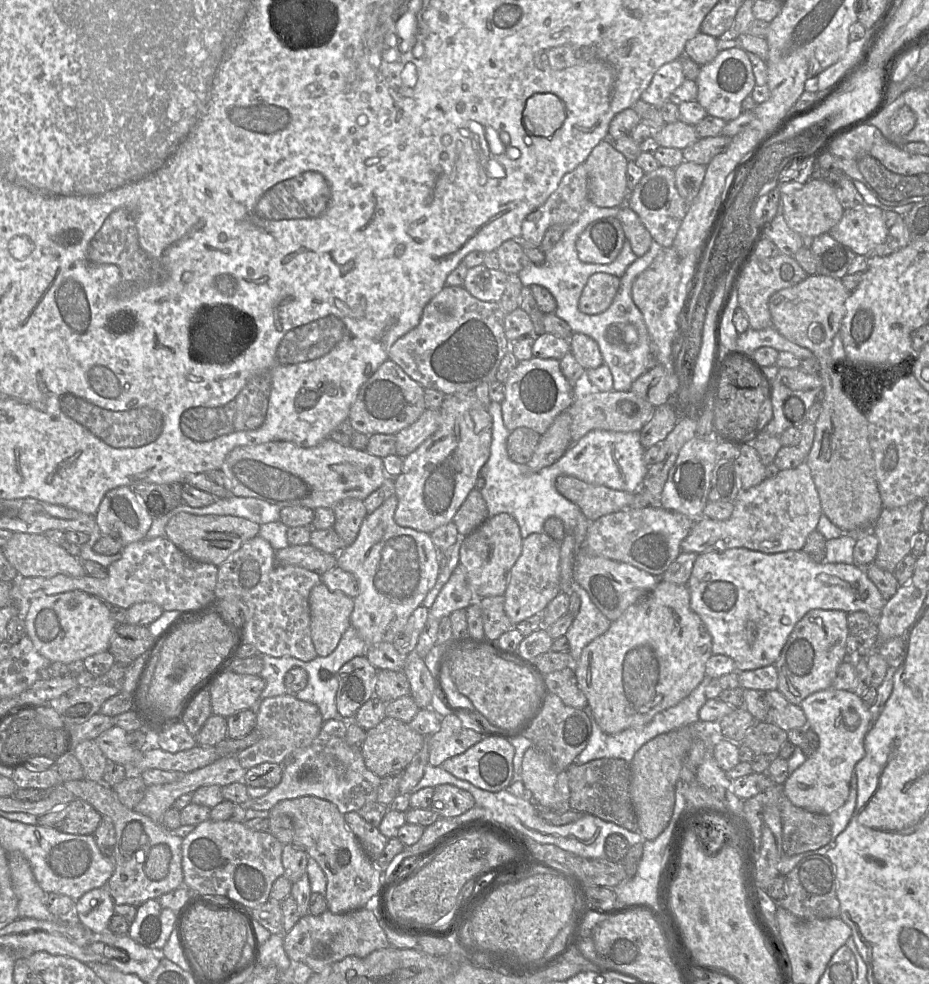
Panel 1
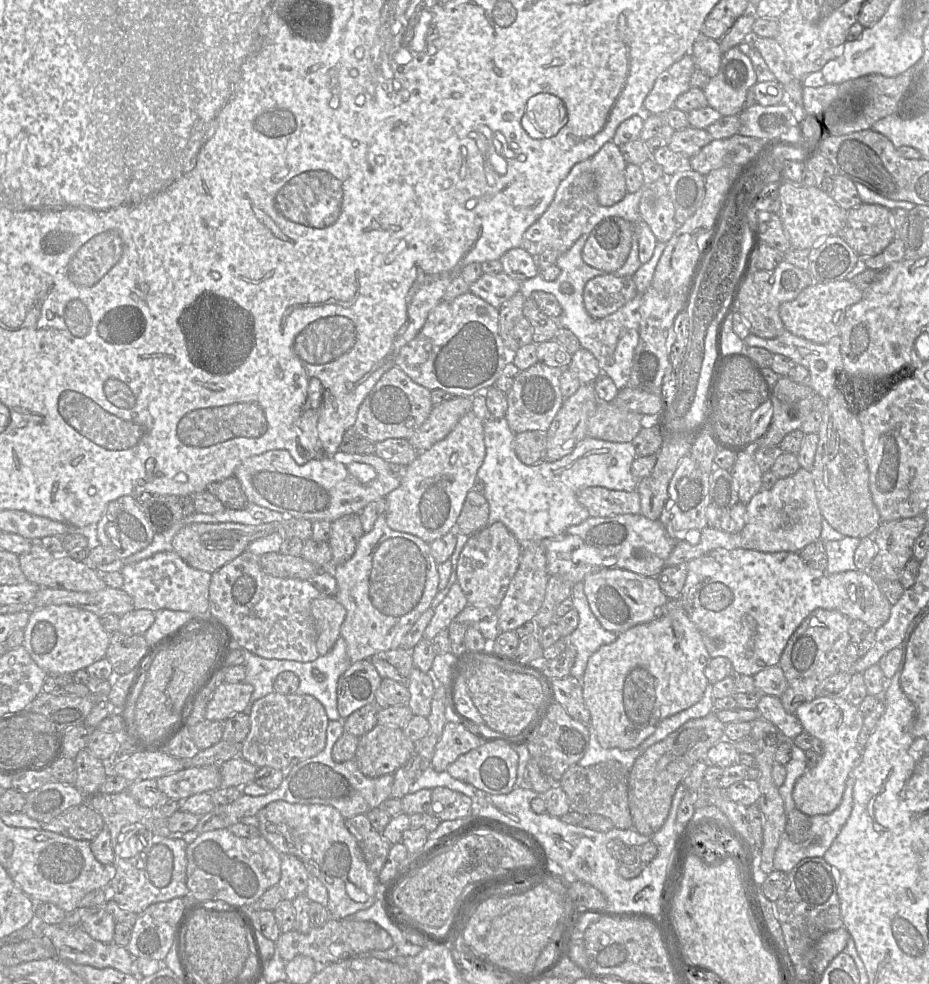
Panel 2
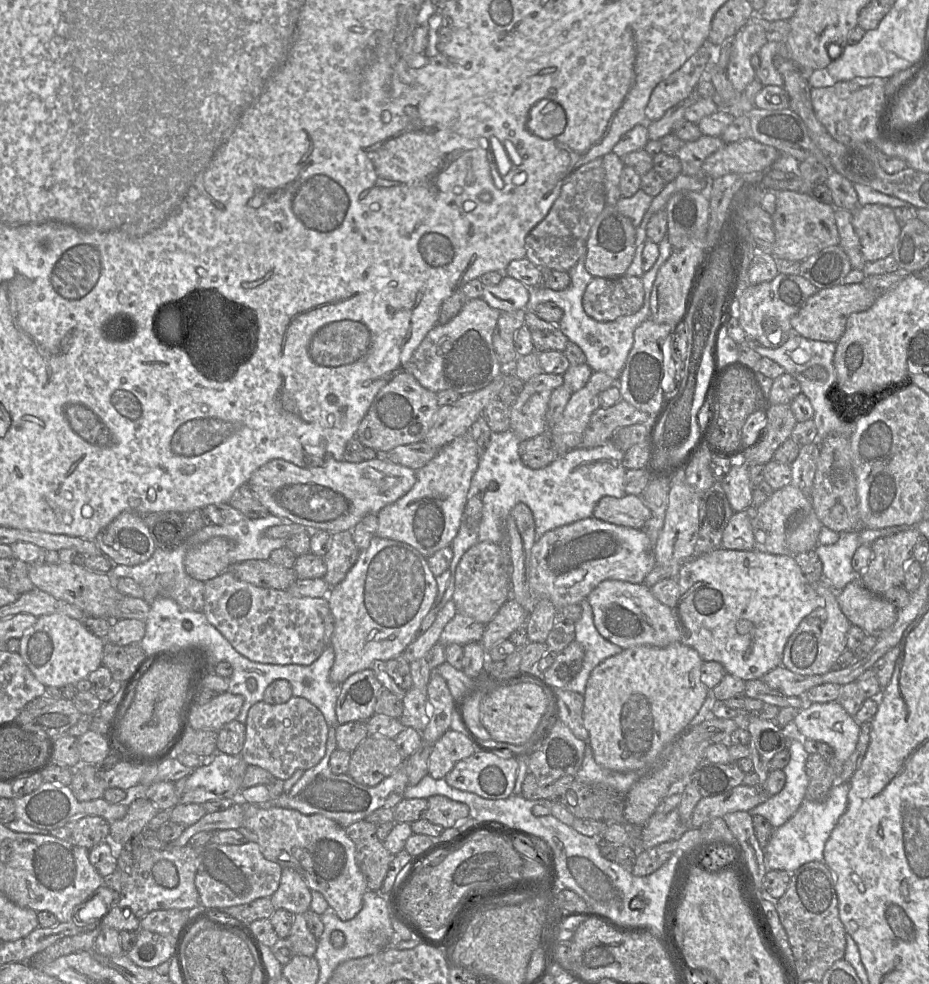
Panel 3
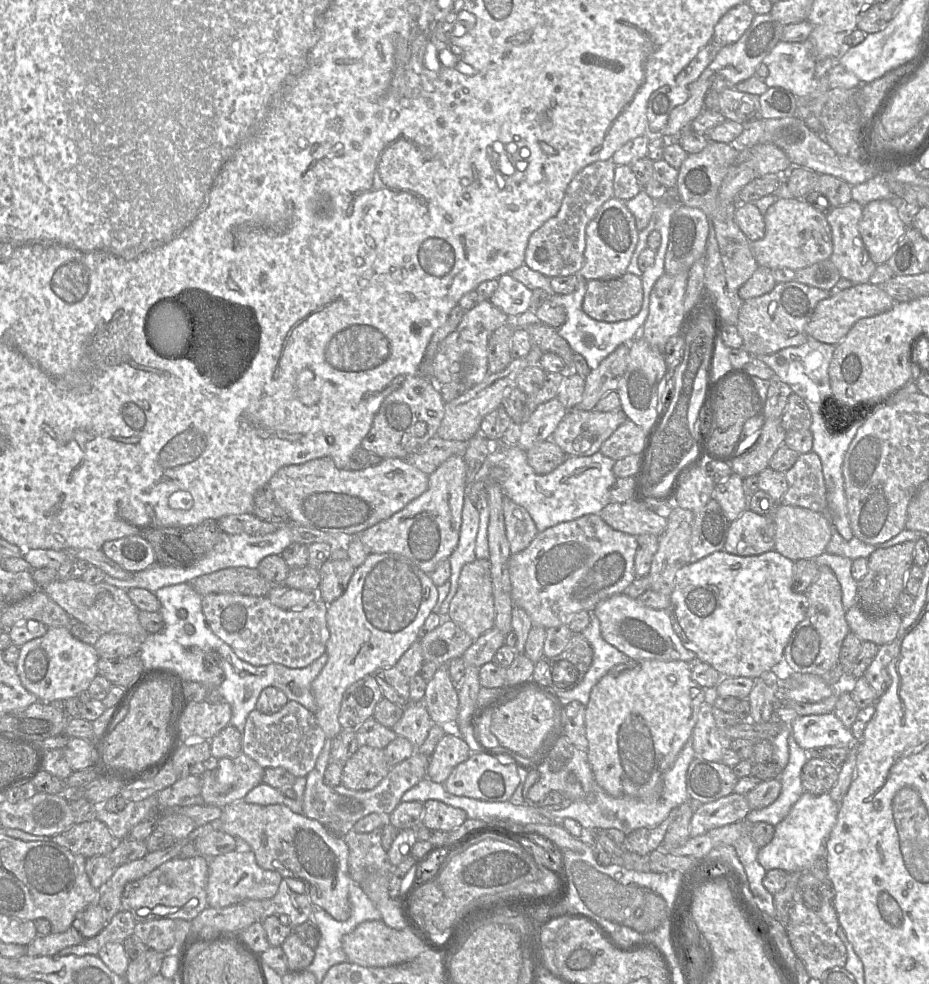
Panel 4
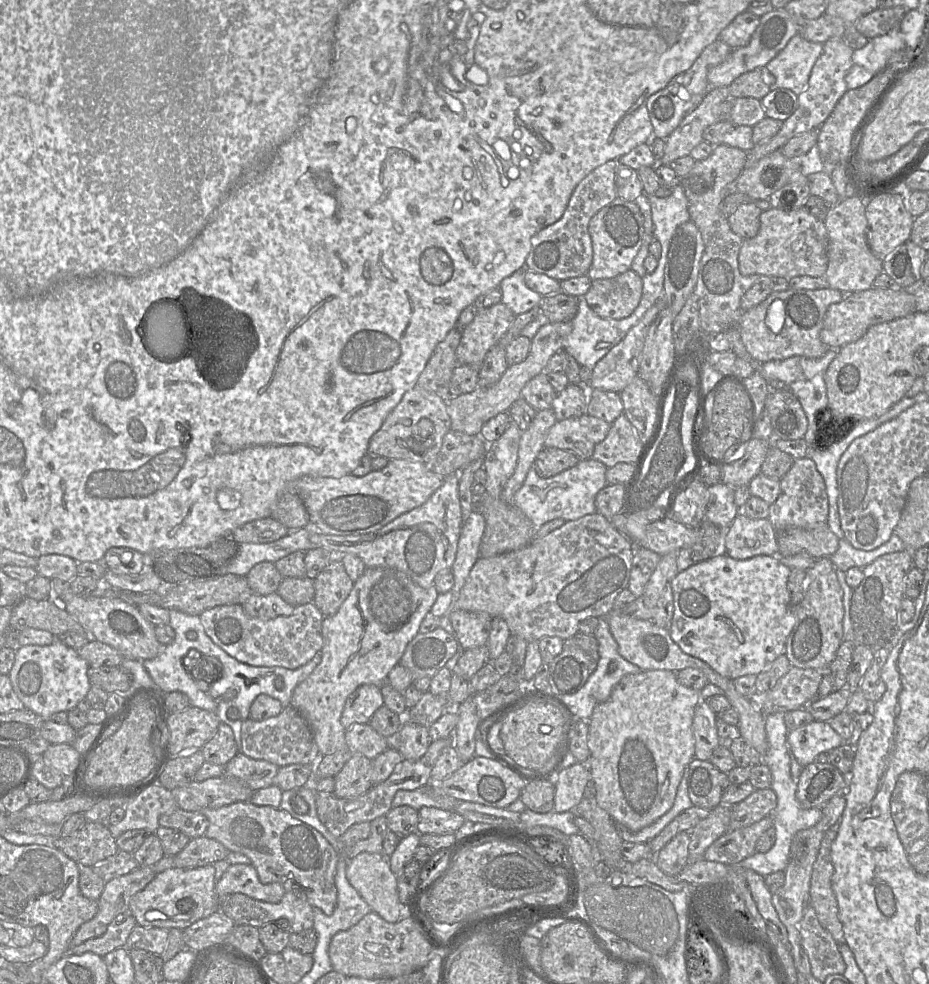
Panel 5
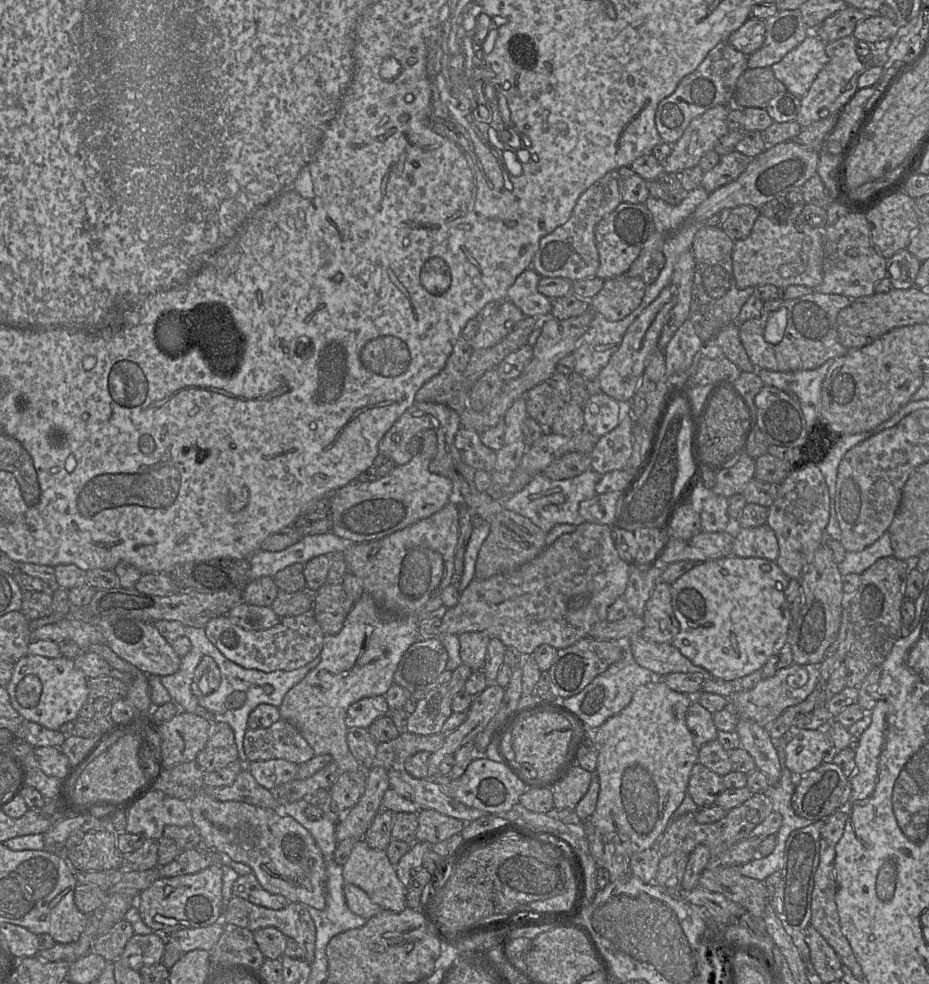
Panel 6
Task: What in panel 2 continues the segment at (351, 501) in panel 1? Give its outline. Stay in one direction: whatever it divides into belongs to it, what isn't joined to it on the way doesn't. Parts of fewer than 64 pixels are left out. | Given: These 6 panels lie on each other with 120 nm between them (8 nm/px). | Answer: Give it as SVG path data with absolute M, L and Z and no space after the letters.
M360 514L345 515L332 522L329 538L331 567L340 565L353 556L363 534Z

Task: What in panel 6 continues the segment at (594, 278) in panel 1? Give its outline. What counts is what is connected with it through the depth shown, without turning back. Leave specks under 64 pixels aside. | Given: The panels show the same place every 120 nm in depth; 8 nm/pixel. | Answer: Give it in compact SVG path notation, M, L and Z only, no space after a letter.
M626 274L604 280L601 290L588 300L590 308L609 321L622 320L640 305L646 286L642 277Z

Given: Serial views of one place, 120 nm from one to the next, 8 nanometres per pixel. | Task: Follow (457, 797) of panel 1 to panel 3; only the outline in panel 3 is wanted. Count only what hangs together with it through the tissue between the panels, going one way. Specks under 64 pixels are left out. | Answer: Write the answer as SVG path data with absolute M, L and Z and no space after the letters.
M433 795L428 798L428 809L424 813L424 818L433 824L445 829L460 824L468 817L469 807L464 803L443 795Z

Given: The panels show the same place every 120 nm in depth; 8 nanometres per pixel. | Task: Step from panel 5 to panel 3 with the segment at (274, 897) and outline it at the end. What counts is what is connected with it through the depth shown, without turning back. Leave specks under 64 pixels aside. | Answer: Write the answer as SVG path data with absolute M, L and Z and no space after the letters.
M209 842L196 850L198 867L195 886L199 893L201 911L228 908L271 897L279 887L282 867L264 857L257 842L241 845Z

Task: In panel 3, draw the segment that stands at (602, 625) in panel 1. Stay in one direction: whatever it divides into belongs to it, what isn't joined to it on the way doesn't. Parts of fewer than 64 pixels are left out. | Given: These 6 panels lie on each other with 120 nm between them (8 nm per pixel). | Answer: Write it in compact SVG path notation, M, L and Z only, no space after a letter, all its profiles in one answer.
M587 599L580 601L582 614L575 622L575 639L584 648L583 664L578 674L564 687L584 695L592 670L606 658L619 654L623 649L605 639L596 629L593 610Z

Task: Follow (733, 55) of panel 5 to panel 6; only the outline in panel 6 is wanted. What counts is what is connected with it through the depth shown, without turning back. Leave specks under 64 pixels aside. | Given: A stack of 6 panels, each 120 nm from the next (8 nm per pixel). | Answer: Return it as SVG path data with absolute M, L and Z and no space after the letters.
M799 9L778 11L765 19L765 40L760 49L748 56L748 68L770 67L809 35Z

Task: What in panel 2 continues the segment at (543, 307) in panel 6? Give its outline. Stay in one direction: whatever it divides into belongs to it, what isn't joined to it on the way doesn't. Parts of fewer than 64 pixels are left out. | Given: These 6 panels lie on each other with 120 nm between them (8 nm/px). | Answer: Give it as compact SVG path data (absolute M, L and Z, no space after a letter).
M504 272L483 273L478 280L469 285L469 290L499 309L505 301L520 291L520 281Z

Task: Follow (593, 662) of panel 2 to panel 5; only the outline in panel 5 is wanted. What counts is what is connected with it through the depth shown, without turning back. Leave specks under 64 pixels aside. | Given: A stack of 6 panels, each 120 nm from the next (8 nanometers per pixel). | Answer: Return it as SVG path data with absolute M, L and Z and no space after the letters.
M647 670L637 674L625 675L613 688L609 698L594 708L589 719L588 748L590 750L590 758L587 767L591 772L591 779L595 785L597 803L618 826L623 826L632 832L637 832L653 824L672 808L683 774L690 762L695 758L693 718L696 706L700 702L700 693L680 684L676 673L670 670Z

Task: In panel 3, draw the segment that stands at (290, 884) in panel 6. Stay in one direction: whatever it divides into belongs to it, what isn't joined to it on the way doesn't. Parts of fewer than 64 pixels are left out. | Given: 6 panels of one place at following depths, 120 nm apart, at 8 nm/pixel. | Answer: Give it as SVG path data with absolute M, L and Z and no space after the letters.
M272 807L259 809L254 815L243 820L243 826L257 835L257 843L263 856L282 868L297 871L311 891L320 892L330 908L342 921L354 918L363 907L363 895L368 890L364 876L357 865L355 845L345 832L345 828L321 814L302 814L297 810Z

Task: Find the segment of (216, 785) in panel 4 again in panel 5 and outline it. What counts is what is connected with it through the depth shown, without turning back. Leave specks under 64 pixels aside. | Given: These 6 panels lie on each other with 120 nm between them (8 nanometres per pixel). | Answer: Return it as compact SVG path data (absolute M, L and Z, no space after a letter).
M238 752L226 765L225 775L244 782L257 791L273 784L279 767L265 760L256 760Z

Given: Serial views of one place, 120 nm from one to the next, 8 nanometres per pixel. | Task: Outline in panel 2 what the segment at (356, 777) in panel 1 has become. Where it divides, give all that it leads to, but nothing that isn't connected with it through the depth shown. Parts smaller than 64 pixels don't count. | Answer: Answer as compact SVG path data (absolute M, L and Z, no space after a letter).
M329 720L324 749L314 757L300 761L295 765L277 789L261 796L242 794L231 804L217 805L213 811L239 821L242 817L256 816L268 804L282 800L292 804L330 805L336 808L344 819L348 819L359 814L366 814L381 806L391 797L393 774L370 778L359 770L355 758L342 763L335 762L332 758L332 748L343 733L343 720Z

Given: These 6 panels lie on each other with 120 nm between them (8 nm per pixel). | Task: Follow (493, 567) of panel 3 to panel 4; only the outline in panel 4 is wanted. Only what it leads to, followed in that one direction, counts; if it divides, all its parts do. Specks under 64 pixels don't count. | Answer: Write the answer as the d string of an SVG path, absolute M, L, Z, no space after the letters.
M475 559L460 572L457 591L450 602L448 618L466 632L472 640L494 627L495 608L489 559Z

